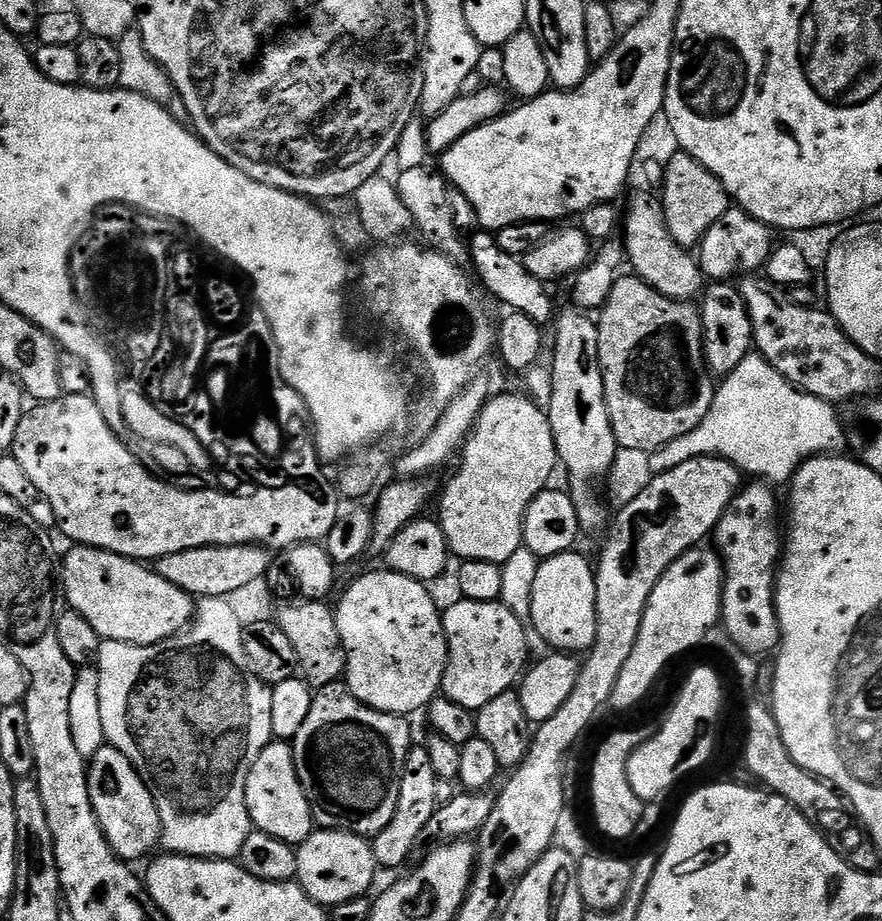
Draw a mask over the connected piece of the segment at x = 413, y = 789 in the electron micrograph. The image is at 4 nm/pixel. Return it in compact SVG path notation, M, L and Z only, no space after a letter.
M413 746L408 749L406 762L402 766L400 775L400 789L398 790L398 806L394 810L394 818L390 818L390 826L382 830L371 841L372 853L376 856L376 863L381 869L396 868L408 860L408 855L418 848L418 833L426 827L426 822L436 812L436 787L438 781L434 774L434 766L430 762L427 747Z

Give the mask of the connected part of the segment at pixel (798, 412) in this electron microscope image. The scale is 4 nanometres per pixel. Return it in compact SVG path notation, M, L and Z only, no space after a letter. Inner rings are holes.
M749 354L742 362L738 362L729 376L719 381L714 402L700 425L690 430L690 434L682 434L682 438L674 438L674 442L651 453L649 462L650 470L655 474L674 470L674 466L682 466L682 462L690 462L690 458L720 456L739 468L741 473L748 475L749 472L752 478L777 486L787 485L809 457L839 453L845 444L844 425L833 405L795 388L786 377L778 374L778 370L769 366L763 356Z

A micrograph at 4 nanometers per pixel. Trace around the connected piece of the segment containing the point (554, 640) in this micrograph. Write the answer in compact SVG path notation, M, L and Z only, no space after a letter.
M573 550L571 552L563 552L557 556L550 556L539 561L537 566L537 574L534 579L533 586L533 598L532 598L532 612L530 615L530 624L532 622L533 626L536 627L536 632L549 644L549 649L555 650L560 654L584 654L587 653L588 649L592 647L594 638L596 637L596 573L594 571L593 565L588 564L588 560L584 556L579 556L579 551Z

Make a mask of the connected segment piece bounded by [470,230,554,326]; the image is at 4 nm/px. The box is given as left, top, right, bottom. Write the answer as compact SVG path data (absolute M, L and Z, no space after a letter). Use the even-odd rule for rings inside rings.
M483 230L477 233L472 242L470 240L471 267L474 269L475 279L482 285L485 293L493 301L501 300L505 309L526 314L535 324L547 325L553 319L554 311L552 312L552 304L544 293L545 281L534 278L534 274L526 270L523 259L506 254L506 250L498 246L493 233Z

